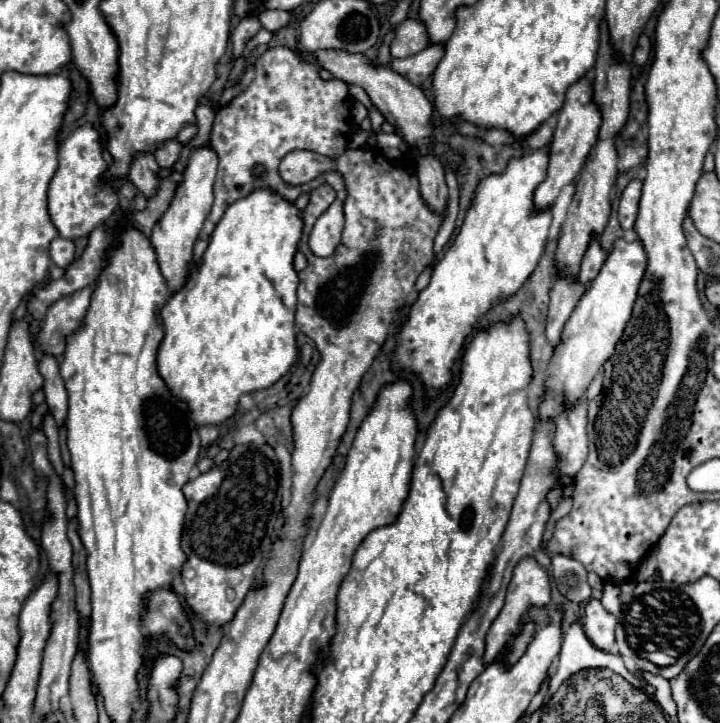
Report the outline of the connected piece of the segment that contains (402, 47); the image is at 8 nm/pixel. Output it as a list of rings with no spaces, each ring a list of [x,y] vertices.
[[[405,20],[395,30],[395,38],[391,42],[391,56],[393,58],[407,58],[413,56],[429,46],[425,26],[419,20]]]

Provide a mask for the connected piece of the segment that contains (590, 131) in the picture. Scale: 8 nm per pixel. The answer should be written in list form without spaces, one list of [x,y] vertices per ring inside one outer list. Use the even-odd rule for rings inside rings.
[[[581,78],[573,86],[569,86],[565,104],[559,110],[559,120],[557,128],[553,134],[553,140],[549,144],[549,166],[547,166],[547,178],[537,186],[533,194],[533,204],[537,210],[547,210],[555,204],[561,188],[577,178],[577,174],[583,168],[583,162],[587,160],[587,154],[591,152],[595,140],[597,140],[597,130],[601,124],[601,114],[597,106],[591,102],[591,84]]]

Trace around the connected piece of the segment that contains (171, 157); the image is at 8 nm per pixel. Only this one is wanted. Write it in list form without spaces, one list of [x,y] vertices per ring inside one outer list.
[[[169,140],[159,150],[155,150],[155,160],[161,168],[173,168],[173,164],[179,160],[179,152],[181,144],[177,140]]]

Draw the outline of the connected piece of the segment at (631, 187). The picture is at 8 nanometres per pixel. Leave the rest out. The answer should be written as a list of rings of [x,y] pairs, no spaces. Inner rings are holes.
[[[635,178],[623,190],[623,196],[619,200],[619,222],[621,222],[623,230],[633,230],[633,224],[635,224],[635,218],[637,218],[637,210],[639,210],[641,186],[643,186],[643,182],[639,178]]]

